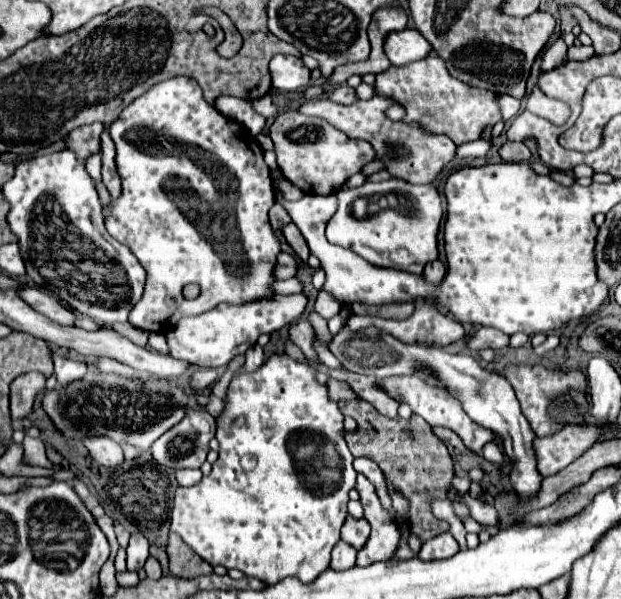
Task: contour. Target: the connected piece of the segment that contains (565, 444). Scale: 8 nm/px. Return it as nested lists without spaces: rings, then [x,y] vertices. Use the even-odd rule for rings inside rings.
[[[573,422],[567,424],[561,432],[545,438],[535,438],[537,468],[543,476],[553,476],[563,470],[569,462],[581,456],[593,442],[605,432],[605,424],[587,424]]]

